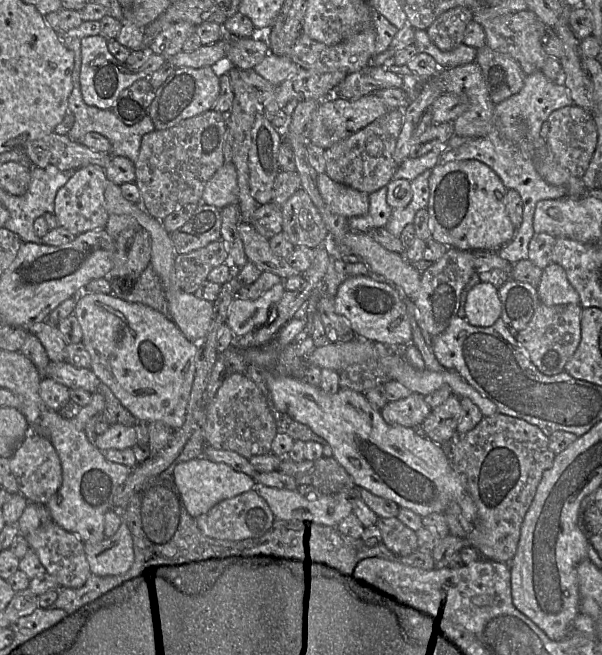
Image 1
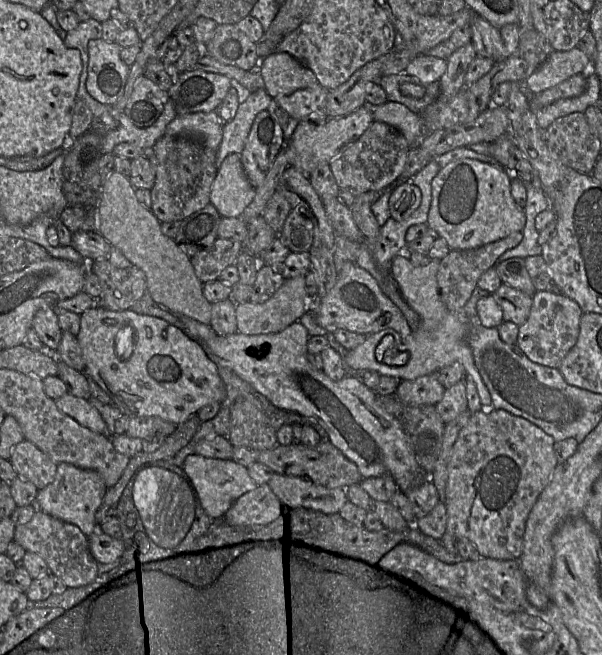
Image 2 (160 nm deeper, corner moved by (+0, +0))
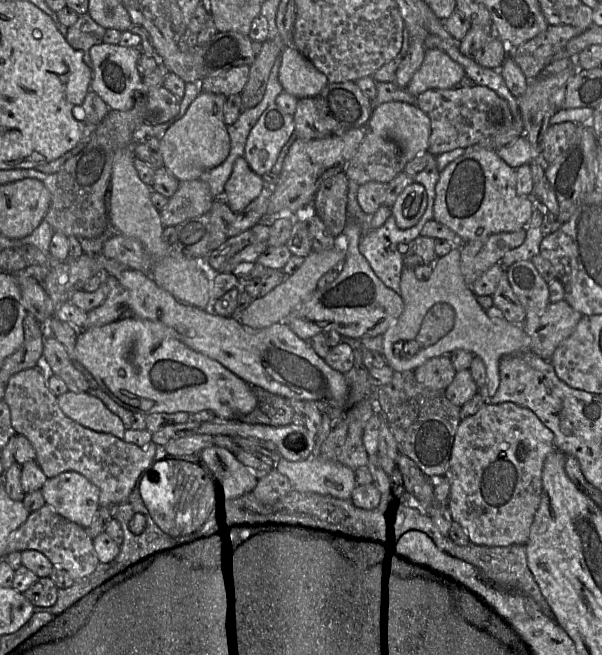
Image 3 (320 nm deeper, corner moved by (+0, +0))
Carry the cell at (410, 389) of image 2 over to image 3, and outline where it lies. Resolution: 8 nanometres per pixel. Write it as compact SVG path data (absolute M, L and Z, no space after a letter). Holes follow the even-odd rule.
M450 355L433 357L414 370L416 380L431 390L444 391L453 381L455 374Z

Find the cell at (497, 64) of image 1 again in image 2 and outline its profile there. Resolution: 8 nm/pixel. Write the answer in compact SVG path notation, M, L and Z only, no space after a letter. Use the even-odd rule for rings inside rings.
M480 16L473 18L470 28L472 30L471 43L475 48L476 55L491 58L495 62L507 58L507 50L499 29Z

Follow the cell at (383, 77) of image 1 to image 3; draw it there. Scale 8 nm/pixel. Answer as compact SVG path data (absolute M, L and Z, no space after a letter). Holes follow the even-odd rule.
M485 86L429 89L419 94L416 99L417 106L430 119L428 152L433 156L456 148L472 148L489 136L505 132L513 122L507 101Z

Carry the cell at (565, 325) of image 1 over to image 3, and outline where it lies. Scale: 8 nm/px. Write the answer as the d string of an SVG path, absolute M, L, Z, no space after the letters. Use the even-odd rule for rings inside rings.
M561 300L540 313L526 313L523 328L530 338L529 351L544 360L550 360L555 349L575 329L582 314Z

